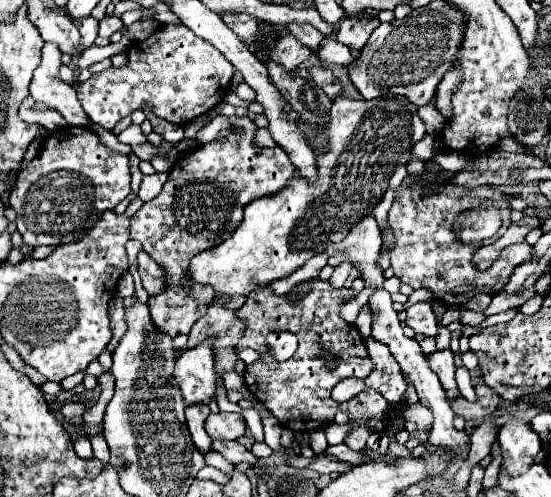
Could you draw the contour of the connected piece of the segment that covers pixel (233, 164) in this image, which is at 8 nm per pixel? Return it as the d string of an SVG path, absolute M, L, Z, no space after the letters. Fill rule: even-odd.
M243 116L243 118L233 118L233 126L241 126L245 130L243 136L235 136L231 134L225 142L209 142L205 146L195 148L191 154L183 154L179 158L179 162L175 162L175 166L169 172L169 178L161 190L161 194L157 198L153 198L151 202L145 202L143 208L131 218L131 238L139 240L143 250L159 264L163 266L165 274L167 274L167 286L165 290L161 290L159 294L151 296L151 320L155 322L155 326L159 326L159 330L167 330L167 334L171 334L171 338L175 338L177 334L189 334L191 326L203 316L207 314L207 304L213 300L213 288L211 286L193 286L193 292L187 296L183 282L185 282L185 272L189 268L189 262L195 254L209 250L213 246L217 246L221 240L225 240L241 222L243 216L243 208L253 202L255 198L267 196L267 194L275 194L275 190L281 190L283 184L287 184L287 180L293 176L293 166L287 160L287 154L281 148L259 148L253 140L255 136L255 124Z

